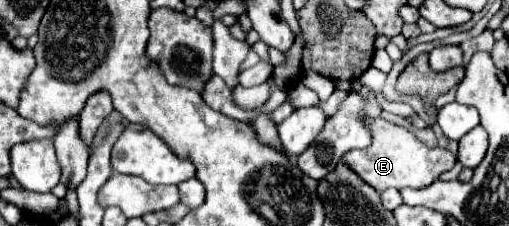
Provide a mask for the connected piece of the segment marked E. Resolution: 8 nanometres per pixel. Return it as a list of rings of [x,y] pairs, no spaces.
[[[370,119],[368,129],[372,133],[372,145],[366,149],[356,149],[346,153],[344,163],[358,173],[370,187],[374,187],[378,193],[382,193],[388,187],[394,189],[404,189],[404,187],[412,187],[412,189],[422,189],[428,187],[430,183],[434,183],[438,179],[440,173],[450,171],[456,163],[456,157],[446,151],[446,149],[428,149],[422,141],[418,141],[414,137],[414,133],[410,133],[404,127],[398,127],[386,119]]]

